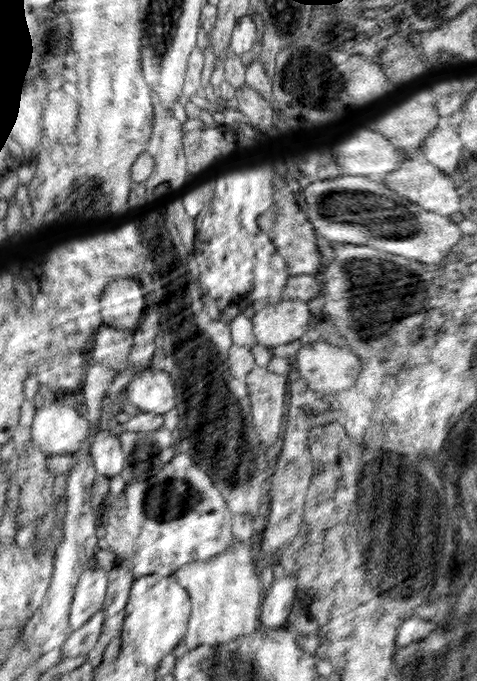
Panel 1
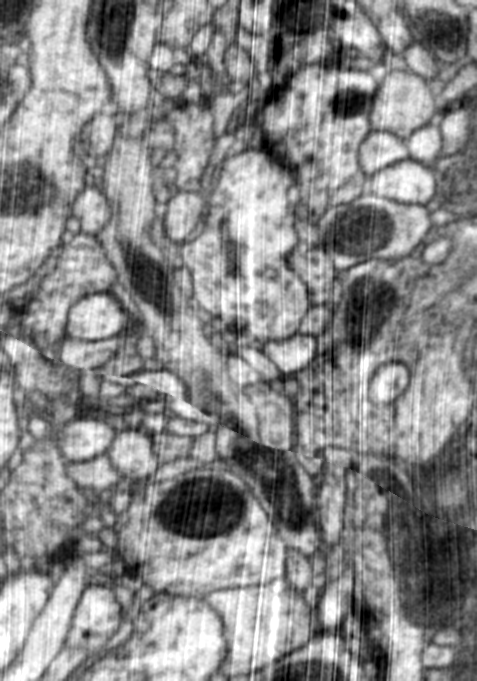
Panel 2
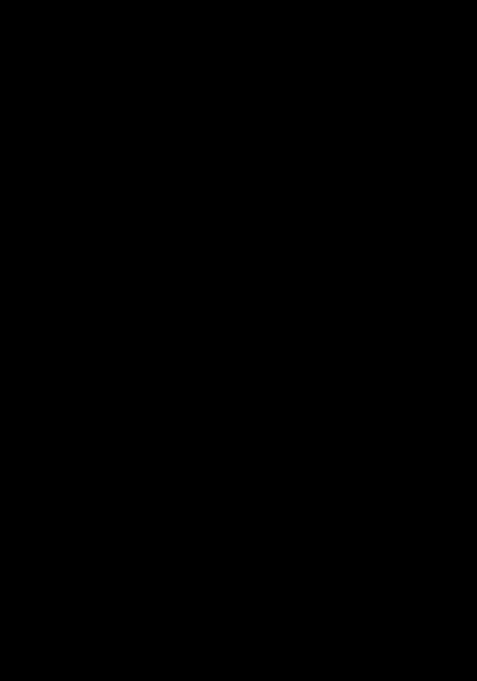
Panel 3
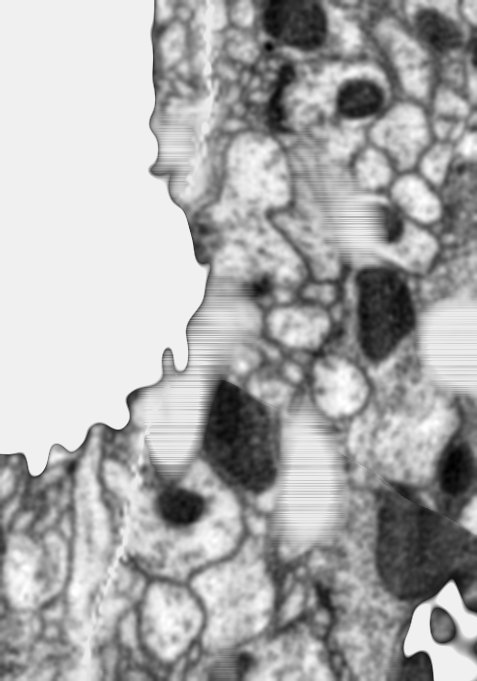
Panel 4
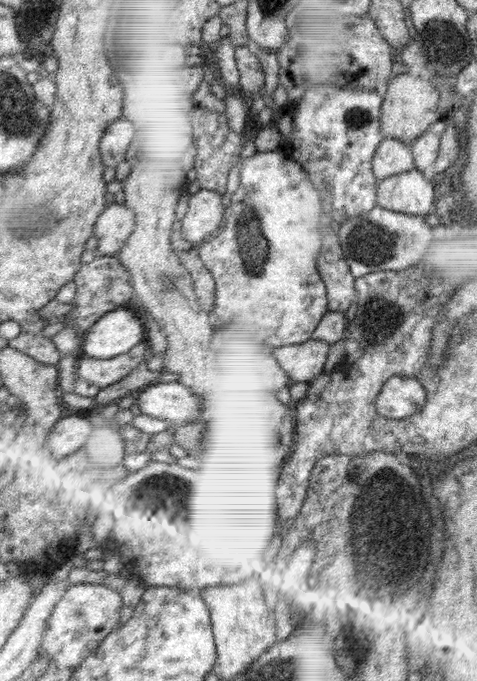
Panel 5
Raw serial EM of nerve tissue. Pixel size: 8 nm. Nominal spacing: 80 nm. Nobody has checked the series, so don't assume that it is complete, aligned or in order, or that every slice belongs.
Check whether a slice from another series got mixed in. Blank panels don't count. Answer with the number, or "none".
none

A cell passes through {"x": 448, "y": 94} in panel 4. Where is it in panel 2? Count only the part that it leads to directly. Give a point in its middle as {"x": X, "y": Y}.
{"x": 419, "y": 61}

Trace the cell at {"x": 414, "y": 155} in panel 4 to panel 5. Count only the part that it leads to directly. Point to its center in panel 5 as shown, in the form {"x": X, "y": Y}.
{"x": 411, "y": 105}

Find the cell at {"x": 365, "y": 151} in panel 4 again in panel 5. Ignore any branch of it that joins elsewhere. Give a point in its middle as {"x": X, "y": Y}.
{"x": 390, "y": 157}

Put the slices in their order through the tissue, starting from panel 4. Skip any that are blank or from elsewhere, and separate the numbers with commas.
4, 1, 2, 5

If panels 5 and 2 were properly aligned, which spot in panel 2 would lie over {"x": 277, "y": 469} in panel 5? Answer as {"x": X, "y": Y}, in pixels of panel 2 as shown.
{"x": 319, "y": 476}

